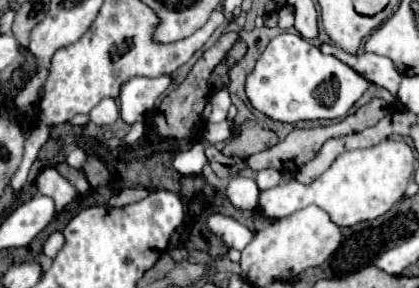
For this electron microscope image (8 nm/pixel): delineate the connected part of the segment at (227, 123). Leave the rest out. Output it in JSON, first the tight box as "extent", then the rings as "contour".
{"extent":[203,120,233,144],"contour":[[[223,120],[219,124],[207,124],[203,130],[203,140],[207,144],[217,144],[217,142],[225,142],[229,140],[229,130],[231,130],[233,122],[231,120]]]}

